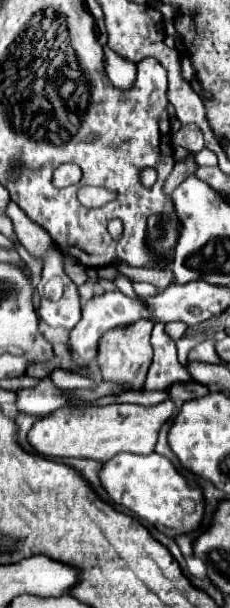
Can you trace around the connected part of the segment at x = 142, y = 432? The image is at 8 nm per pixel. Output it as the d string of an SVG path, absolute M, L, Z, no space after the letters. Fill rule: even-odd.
M166 399L152 407L114 403L114 405L82 405L82 407L62 407L38 423L34 423L28 433L30 445L48 457L90 457L98 461L110 461L116 453L136 453L150 455L158 443L160 427L174 417L176 405Z

